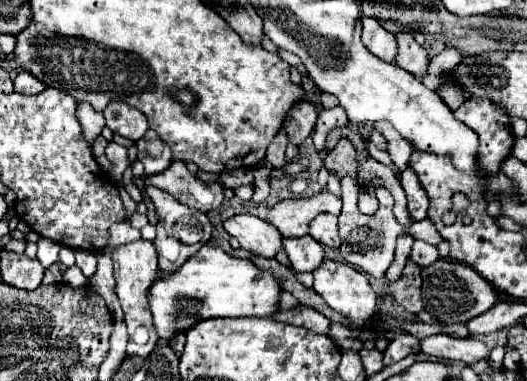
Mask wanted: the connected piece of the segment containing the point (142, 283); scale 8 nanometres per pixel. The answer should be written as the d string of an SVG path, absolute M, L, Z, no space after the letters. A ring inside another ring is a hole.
M138 239L134 243L126 243L114 249L112 253L112 261L114 261L114 277L116 277L116 295L120 299L120 305L124 309L124 319L128 325L128 333L130 333L130 341L128 341L128 355L138 355L138 357L146 357L152 353L158 335L156 329L152 325L152 315L148 309L148 289L156 279L158 273L158 259L156 259L156 249L152 241L146 239Z

